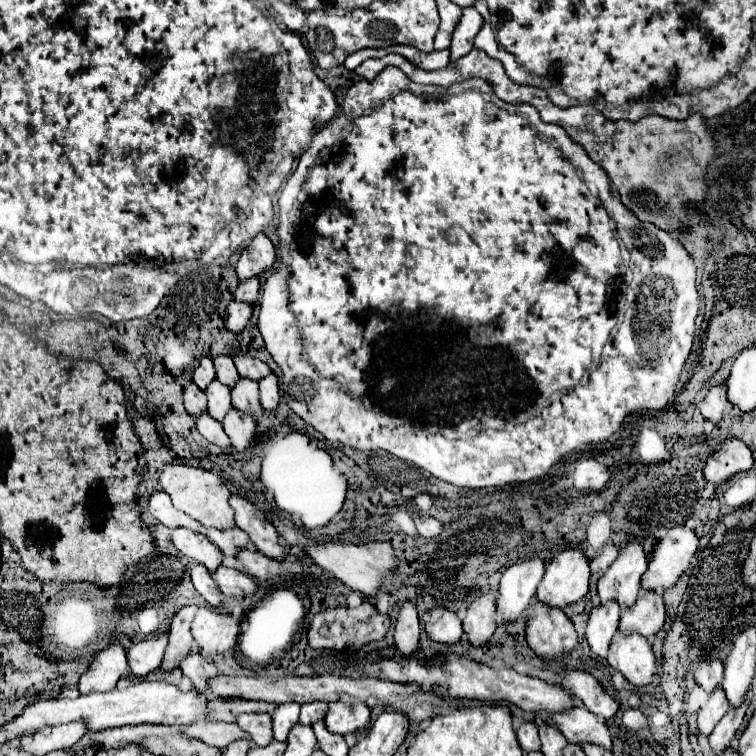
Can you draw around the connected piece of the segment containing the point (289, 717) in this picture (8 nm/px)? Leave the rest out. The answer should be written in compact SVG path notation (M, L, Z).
M286 702L286 704L276 704L276 710L272 712L272 722L274 722L274 738L276 740L286 740L290 728L298 722L300 714L300 704L296 702Z

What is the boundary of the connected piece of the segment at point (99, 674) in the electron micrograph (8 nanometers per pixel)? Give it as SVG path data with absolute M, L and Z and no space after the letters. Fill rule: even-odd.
M112 644L94 656L90 668L82 674L78 688L82 694L108 692L114 690L118 680L124 676L128 676L126 650L120 644Z

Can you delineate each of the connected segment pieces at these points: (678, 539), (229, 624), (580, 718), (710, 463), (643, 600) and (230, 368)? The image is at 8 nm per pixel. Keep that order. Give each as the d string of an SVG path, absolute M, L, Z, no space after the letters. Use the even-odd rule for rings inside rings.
M686 526L668 528L666 536L660 538L652 550L648 570L642 576L642 586L648 590L664 590L674 586L688 568L696 550L698 538L694 530Z
M200 608L192 622L192 634L196 648L204 656L212 658L214 654L222 654L236 646L236 636L240 634L240 618L234 614L218 614L212 608Z
M574 708L572 712L552 714L550 724L556 726L568 742L574 744L598 744L612 750L612 738L608 724L602 722L596 714L588 712L586 708Z
M728 438L720 450L712 452L702 468L704 478L712 484L722 484L730 476L750 470L754 464L750 448L738 440L738 438Z
M642 590L636 604L622 610L620 630L638 632L642 636L652 636L664 626L664 600L656 592Z
M220 354L220 356L214 356L212 360L214 360L214 368L216 368L216 378L222 384L232 386L238 380L238 372L236 372L232 358L228 354Z

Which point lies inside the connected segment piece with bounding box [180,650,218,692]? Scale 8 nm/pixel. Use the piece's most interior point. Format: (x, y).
(197, 668)

